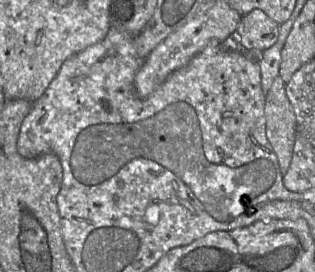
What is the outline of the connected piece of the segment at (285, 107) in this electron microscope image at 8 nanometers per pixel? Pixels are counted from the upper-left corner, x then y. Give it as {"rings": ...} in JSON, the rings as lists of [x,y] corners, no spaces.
{"rings":[[[278,76],[265,97],[266,135],[278,158],[283,176],[288,171],[296,139],[296,117]]]}

